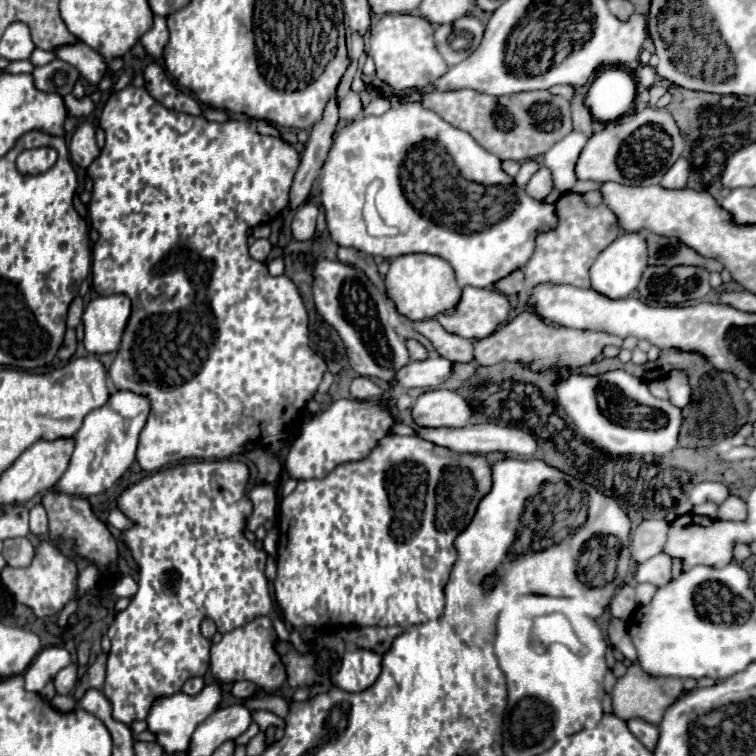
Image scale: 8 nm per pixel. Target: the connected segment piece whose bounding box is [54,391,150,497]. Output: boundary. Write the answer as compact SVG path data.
M114 391L106 405L94 409L84 417L82 427L76 433L76 449L70 459L68 471L54 485L56 491L90 497L110 489L134 463L140 431L150 413L150 399L132 391Z

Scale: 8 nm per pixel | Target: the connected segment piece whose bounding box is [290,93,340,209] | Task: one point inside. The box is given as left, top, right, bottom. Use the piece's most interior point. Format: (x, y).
(322, 133)

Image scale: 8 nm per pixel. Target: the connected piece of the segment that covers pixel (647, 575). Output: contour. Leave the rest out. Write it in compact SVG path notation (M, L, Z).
M666 553L654 555L652 559L644 561L638 565L636 571L636 581L638 583L652 583L656 587L662 587L672 581L672 557Z

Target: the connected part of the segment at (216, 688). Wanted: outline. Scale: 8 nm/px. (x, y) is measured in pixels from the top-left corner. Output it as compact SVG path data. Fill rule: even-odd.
M210 683L204 685L204 689L198 695L186 695L186 693L174 693L168 697L158 697L152 707L150 713L146 717L146 725L148 731L156 735L158 745L164 749L164 753L174 755L174 753L186 753L190 749L192 743L192 733L194 729L206 721L214 711L218 711L222 703L222 689L218 683Z

